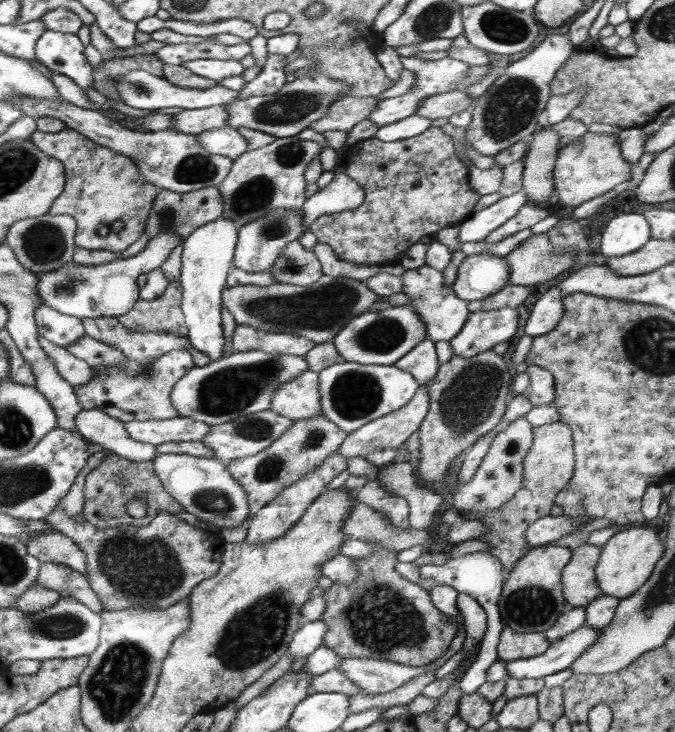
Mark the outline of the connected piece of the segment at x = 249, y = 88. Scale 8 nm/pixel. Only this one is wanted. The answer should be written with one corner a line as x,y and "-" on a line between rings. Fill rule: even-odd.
268,54
268,60
266,60
266,64
264,64
260,73
252,81
245,83
236,99
276,94
286,84
285,58
287,56

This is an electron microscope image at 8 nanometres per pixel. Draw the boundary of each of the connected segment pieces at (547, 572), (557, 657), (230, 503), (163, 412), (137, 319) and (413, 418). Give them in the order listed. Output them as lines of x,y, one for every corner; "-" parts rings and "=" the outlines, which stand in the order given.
546,544
546,546
532,546
510,570
508,579
502,588
498,602
498,611
503,619
503,626
514,632
544,633
553,626
558,616
569,612
568,605
562,595
562,569
570,561
573,551
567,547
=
583,625
570,635
549,643
549,648
543,654
532,658
504,661
508,677
516,680
534,680
544,678
567,670
585,652
596,639
599,631
=
170,453
158,454
152,461
162,486
185,511
219,528
238,526
251,518
246,492
222,462
214,458
=
174,349
142,364
140,361
126,359
118,365
92,367
90,380
73,388
73,392
82,409
100,410
122,422
176,418
180,416
180,412
172,406
170,392
174,384
177,384
192,367
194,360
186,349
=
179,280
169,281
164,294
154,300
138,298
130,312
117,316
128,329
187,336
188,328
181,308
182,286
=
431,382
420,385
418,391
414,393
414,398
410,399
410,402
406,403
402,408
397,411
390,411
390,414
360,426
353,433
348,433
343,443
339,446
338,453
346,457
346,460
354,456
366,458
367,454
374,448
390,447
397,449
400,445
403,445
419,429
424,417
428,414
430,396
428,396
427,390

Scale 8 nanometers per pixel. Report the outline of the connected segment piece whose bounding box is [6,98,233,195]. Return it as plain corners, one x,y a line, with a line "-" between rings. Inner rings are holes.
6,98
6,101
18,106
26,116
58,118
95,144
100,144
130,159
140,175
158,190
165,189
183,195
186,192
200,191
202,188
218,187
231,172
233,161
220,154
211,154
198,144
194,135
168,129
157,132
135,132
104,117
100,111
82,109
66,102
50,103
50,100
36,100
36,98

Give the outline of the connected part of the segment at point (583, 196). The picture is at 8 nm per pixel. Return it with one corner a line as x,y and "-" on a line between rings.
587,133
584,137
572,140
557,153
553,171
553,188
558,192
556,198
564,206
580,206
628,181
632,166
622,157
617,137

